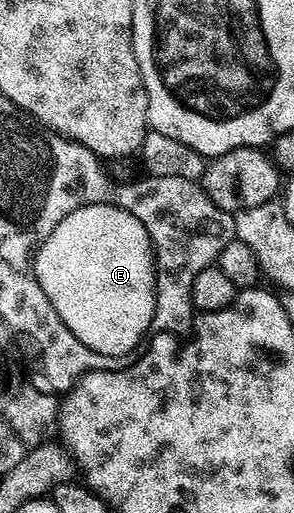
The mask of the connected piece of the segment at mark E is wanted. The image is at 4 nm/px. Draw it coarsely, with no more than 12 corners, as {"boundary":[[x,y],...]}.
{"boundary":[[104,203],[33,255],[76,339],[132,354],[152,327],[144,230]]}

